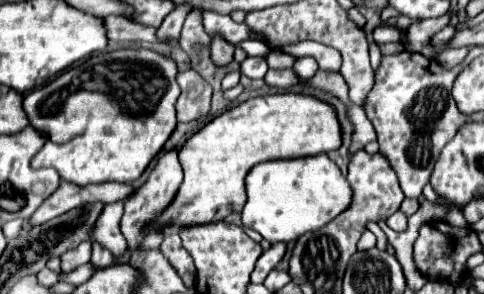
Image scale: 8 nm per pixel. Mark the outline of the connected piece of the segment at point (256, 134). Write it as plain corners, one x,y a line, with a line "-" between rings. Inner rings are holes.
274,94
274,96
260,96
250,98
236,108
216,116
212,122
208,122
200,132
190,136
184,146
178,152
180,164
184,168
184,182
180,190
176,192
172,204
164,208
164,212
158,212
152,222
146,226
150,230
162,230
172,232
178,228
188,226
200,226
200,224
212,224
220,222
226,216
230,216
234,210
240,212
246,204
246,190
244,190
244,178
248,170
260,162
266,160
280,160
280,158
302,158
312,154
322,154
340,148
340,124
336,118
336,112
332,106
304,94

